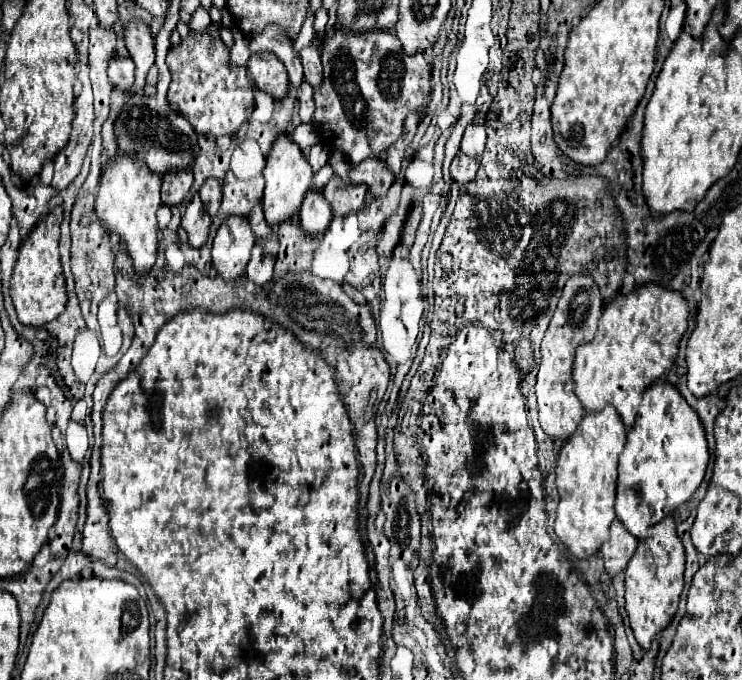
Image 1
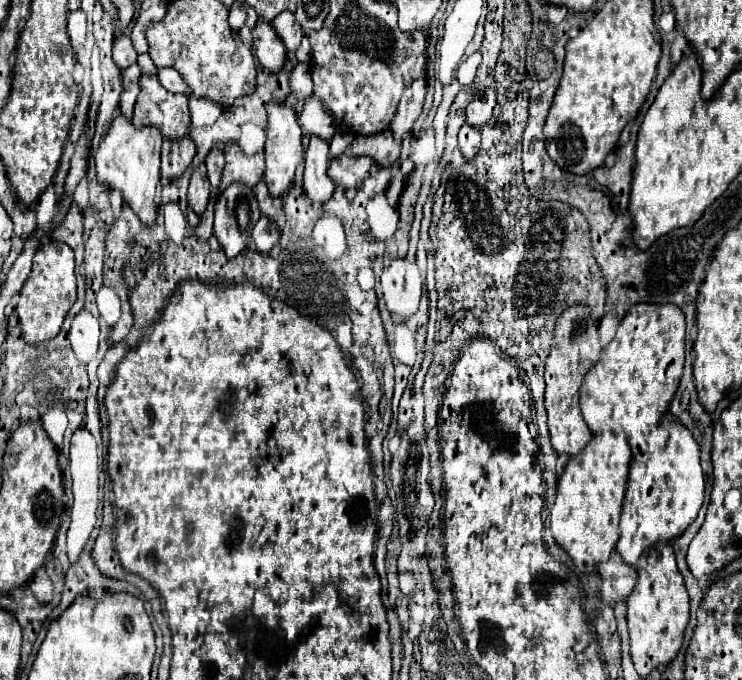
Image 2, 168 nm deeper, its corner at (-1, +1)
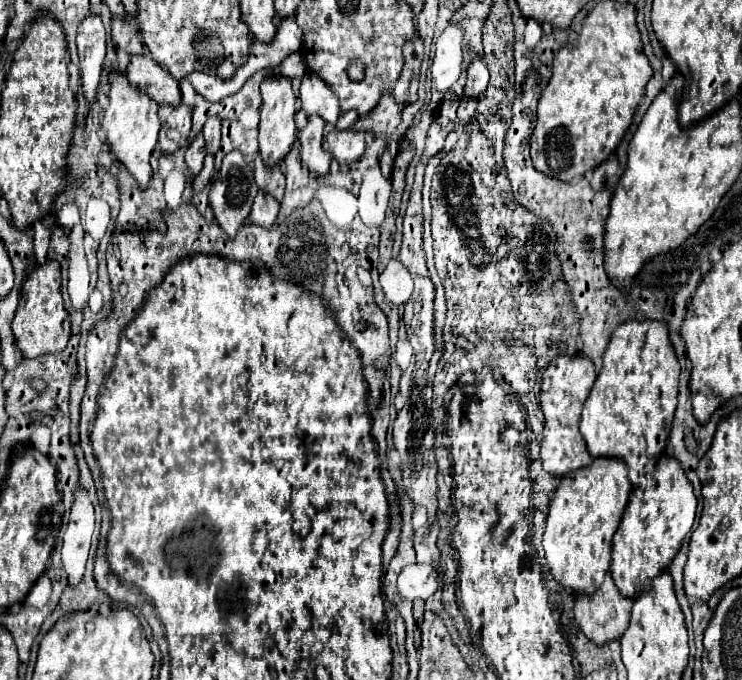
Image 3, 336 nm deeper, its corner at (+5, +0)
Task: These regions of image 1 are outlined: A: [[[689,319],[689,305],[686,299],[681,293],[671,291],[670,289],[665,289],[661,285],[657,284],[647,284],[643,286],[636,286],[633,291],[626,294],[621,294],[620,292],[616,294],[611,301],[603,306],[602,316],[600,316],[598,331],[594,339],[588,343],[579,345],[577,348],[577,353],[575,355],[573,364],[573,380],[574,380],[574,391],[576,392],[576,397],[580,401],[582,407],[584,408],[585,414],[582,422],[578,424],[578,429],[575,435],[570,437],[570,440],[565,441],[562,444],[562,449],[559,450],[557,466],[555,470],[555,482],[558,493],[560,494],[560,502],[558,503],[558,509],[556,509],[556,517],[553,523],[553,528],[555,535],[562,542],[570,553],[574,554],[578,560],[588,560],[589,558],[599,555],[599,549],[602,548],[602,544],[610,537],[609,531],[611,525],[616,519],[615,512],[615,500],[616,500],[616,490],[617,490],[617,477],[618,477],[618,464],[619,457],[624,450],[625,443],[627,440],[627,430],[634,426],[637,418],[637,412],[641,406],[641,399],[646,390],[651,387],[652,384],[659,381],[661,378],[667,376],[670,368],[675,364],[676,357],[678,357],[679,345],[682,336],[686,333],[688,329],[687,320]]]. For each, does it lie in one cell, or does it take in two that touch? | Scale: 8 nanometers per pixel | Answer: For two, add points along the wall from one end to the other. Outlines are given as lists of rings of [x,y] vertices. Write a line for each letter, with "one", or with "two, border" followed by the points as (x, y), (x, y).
A: two, border (585, 412), (599, 411), (608, 404), (611, 404), (627, 429)

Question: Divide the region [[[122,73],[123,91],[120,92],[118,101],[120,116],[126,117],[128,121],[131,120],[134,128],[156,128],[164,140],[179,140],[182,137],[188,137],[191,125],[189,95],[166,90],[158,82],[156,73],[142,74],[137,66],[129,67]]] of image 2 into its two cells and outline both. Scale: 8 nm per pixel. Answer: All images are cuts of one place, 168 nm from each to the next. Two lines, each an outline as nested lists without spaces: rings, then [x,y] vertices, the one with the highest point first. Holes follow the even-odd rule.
[[[132,66],[128,70],[122,71],[122,92],[118,101],[118,114],[126,117],[128,121],[132,119],[136,98],[140,92],[139,77],[142,73],[139,67]]]
[[[156,73],[153,75],[142,74],[139,77],[139,87],[140,92],[136,98],[131,119],[134,128],[156,128],[164,140],[179,140],[182,137],[188,137],[191,125],[189,95],[166,90],[158,82]]]

